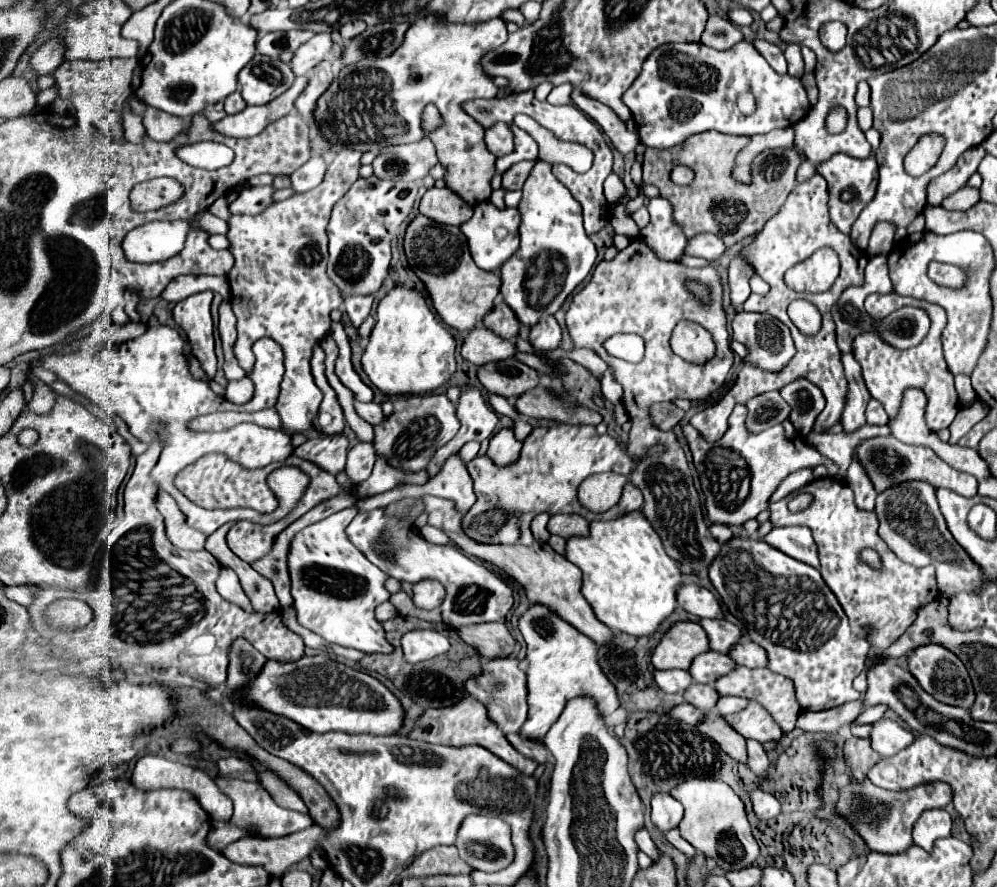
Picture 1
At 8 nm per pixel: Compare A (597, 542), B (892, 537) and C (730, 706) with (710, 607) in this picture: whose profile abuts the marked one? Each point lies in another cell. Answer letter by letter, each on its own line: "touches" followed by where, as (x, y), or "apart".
A: touches (675, 595)
B: apart
C: apart

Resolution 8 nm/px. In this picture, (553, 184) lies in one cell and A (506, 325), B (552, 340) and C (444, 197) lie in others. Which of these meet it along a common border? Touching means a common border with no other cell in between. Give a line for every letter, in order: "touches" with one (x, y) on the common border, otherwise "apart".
A: touches (510, 308)
B: touches (541, 319)
C: apart

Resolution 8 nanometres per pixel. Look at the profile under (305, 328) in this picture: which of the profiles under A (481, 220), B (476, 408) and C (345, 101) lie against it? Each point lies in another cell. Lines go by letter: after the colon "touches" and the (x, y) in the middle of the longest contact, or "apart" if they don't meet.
A: apart
B: apart
C: touches (351, 147)

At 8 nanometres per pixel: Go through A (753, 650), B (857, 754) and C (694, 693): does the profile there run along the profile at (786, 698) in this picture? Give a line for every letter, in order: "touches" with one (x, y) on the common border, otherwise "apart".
A: touches (750, 667)
B: apart
C: touches (716, 690)

